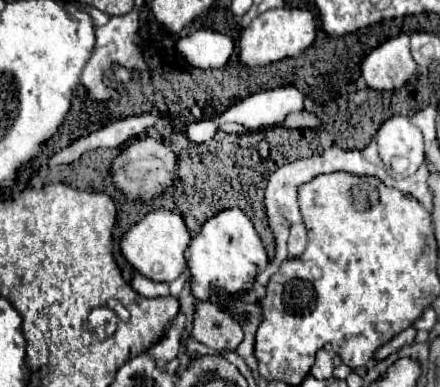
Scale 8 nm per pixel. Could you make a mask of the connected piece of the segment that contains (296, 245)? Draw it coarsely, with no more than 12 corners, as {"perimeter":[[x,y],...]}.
{"perimeter":[[293,224],[289,234],[289,256],[305,250],[307,234],[303,224]]}

